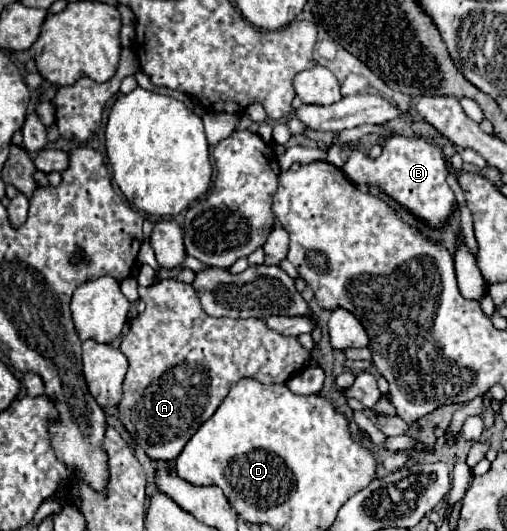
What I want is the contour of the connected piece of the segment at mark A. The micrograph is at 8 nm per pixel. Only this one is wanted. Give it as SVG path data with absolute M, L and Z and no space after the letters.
M161 279L147 289L139 287L139 297L147 307L133 319L131 329L119 347L129 361L129 371L123 381L119 421L153 461L173 461L201 423L217 411L239 379L253 377L261 383L285 383L295 371L317 363L295 337L285 337L267 329L263 319L215 319L207 315L195 289L177 279Z

